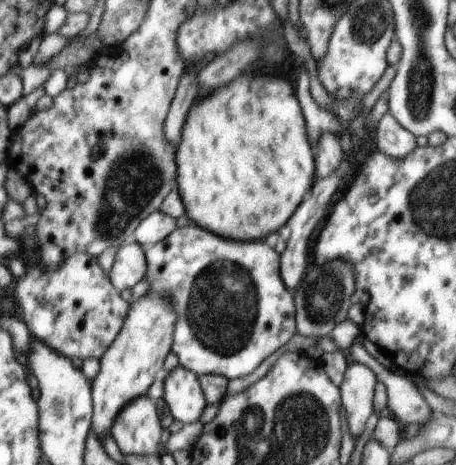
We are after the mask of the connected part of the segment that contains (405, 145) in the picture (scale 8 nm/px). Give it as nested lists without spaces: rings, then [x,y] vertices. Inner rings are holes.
[[[388,112],[375,125],[372,139],[376,149],[392,159],[404,159],[415,147],[415,137]]]

